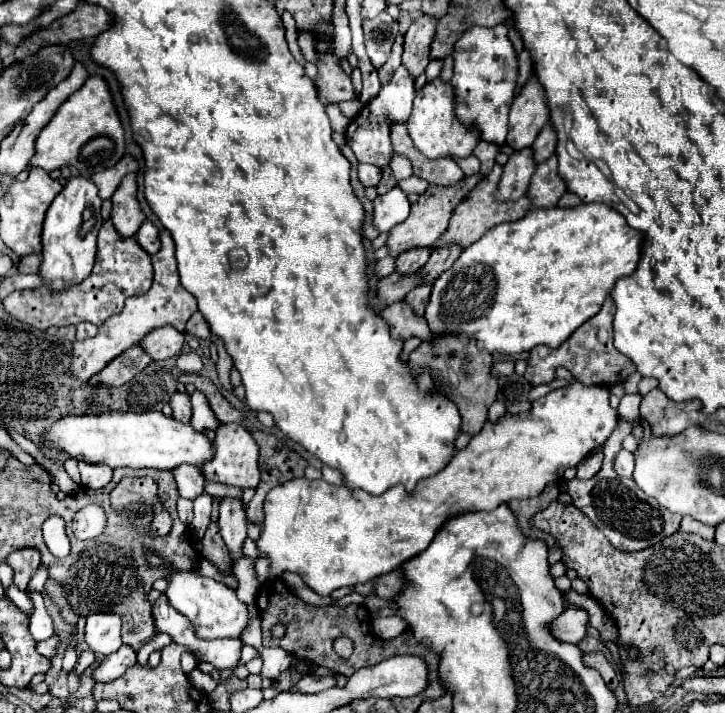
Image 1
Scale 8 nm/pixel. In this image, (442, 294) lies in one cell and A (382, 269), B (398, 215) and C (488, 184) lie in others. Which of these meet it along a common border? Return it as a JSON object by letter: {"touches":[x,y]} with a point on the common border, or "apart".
{"A":"apart","B":"apart","C":{"touches":[498,224]}}

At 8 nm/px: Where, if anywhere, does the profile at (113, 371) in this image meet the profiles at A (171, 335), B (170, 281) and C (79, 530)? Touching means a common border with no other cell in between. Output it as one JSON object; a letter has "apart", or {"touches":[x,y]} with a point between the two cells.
{"A":{"touches":[144,352]},"B":{"touches":[111,361]},"C":"apart"}

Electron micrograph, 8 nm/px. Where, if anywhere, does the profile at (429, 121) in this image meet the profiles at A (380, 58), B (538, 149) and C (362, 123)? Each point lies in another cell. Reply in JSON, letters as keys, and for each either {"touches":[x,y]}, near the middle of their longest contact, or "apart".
{"A":"apart","B":"apart","C":{"touches":[411,107]}}

